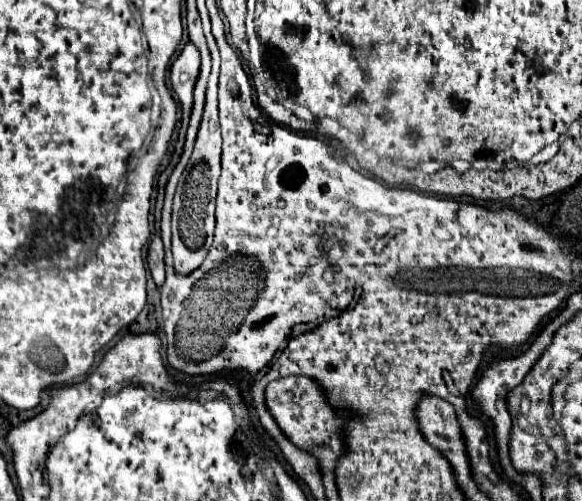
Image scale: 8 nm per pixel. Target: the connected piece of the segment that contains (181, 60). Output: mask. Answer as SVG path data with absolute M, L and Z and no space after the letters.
M187 42L187 46L181 50L181 54L171 66L171 82L173 82L175 94L181 100L183 124L187 124L191 116L193 90L195 90L195 78L199 76L199 66L201 66L201 56L191 42Z

